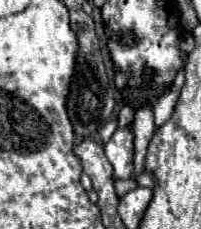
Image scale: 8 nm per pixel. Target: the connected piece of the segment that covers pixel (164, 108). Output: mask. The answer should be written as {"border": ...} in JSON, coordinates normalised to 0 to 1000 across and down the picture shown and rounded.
{"border":[[[896,301],[886,336],[866,345],[856,389],[846,389],[826,415],[786,424],[786,441],[776,441],[776,467],[766,467],[776,555],[806,555],[806,546],[846,520],[846,502],[856,502],[856,485],[866,485],[866,459],[876,459],[876,432],[886,432],[886,406],[896,406],[905,371],[915,371],[915,310]]]}

